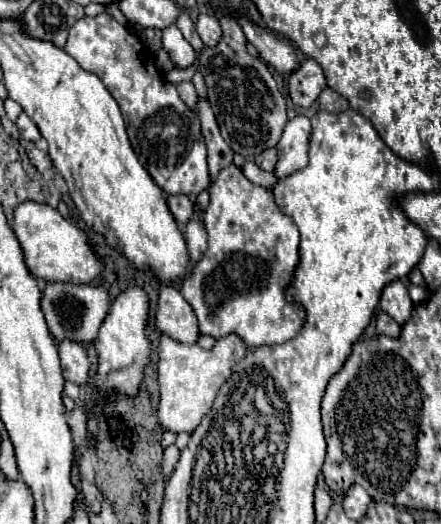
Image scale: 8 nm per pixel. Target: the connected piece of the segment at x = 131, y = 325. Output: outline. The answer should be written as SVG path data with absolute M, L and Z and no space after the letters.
M130 287L118 299L114 299L98 337L94 339L98 351L98 375L96 385L104 391L122 391L134 395L142 381L142 371L150 363L150 341L144 335L148 319L148 295L140 287Z

